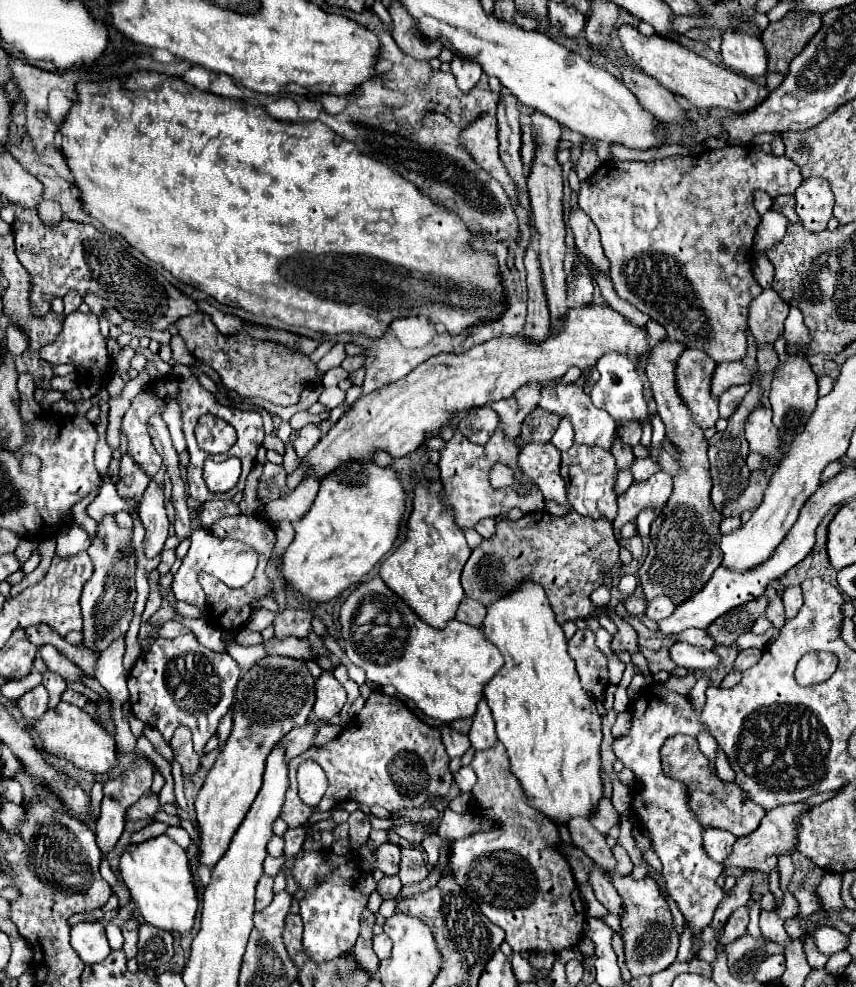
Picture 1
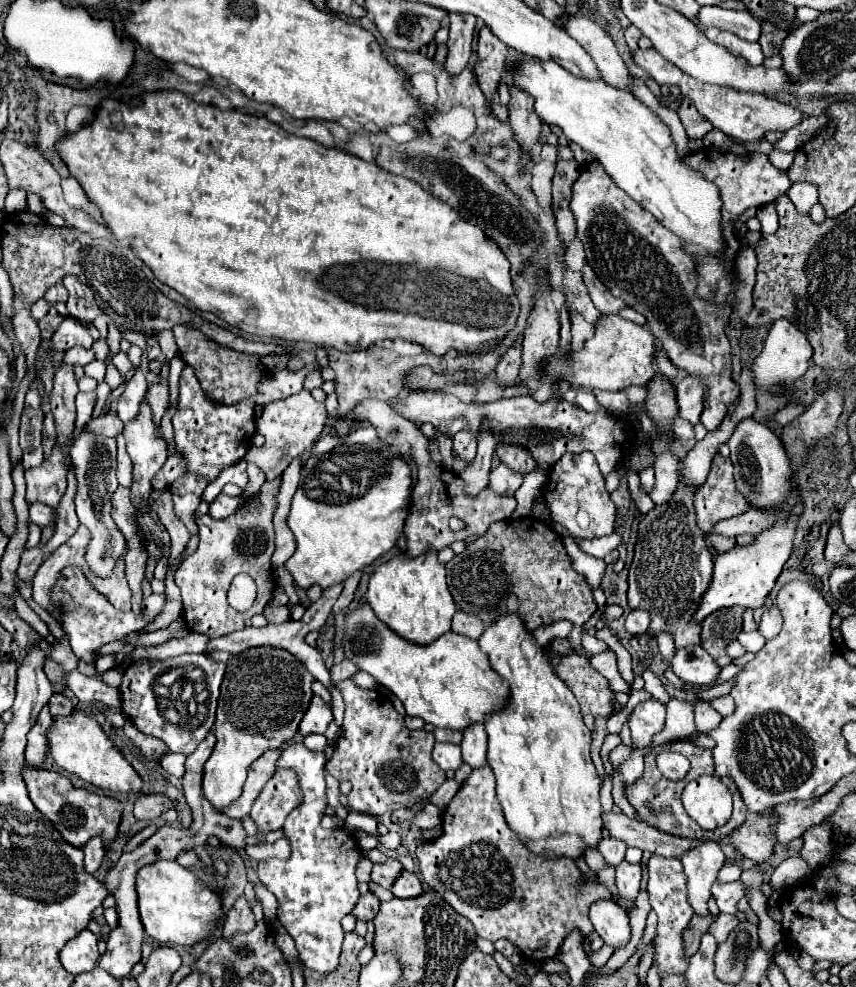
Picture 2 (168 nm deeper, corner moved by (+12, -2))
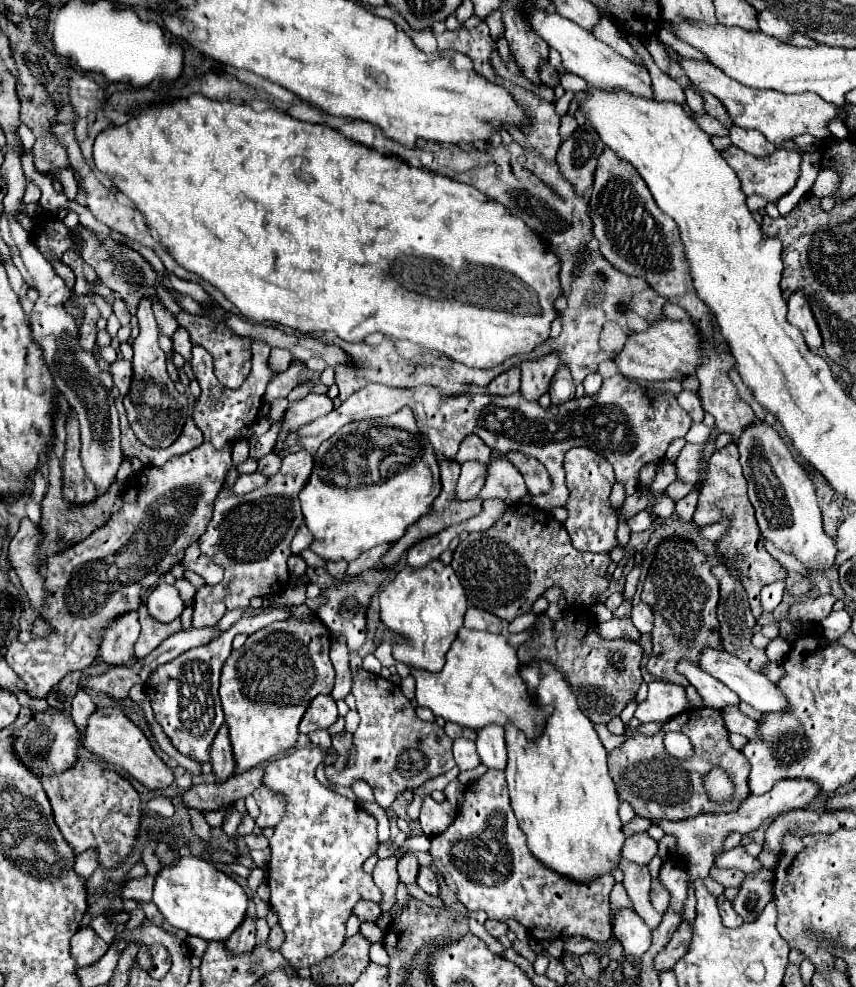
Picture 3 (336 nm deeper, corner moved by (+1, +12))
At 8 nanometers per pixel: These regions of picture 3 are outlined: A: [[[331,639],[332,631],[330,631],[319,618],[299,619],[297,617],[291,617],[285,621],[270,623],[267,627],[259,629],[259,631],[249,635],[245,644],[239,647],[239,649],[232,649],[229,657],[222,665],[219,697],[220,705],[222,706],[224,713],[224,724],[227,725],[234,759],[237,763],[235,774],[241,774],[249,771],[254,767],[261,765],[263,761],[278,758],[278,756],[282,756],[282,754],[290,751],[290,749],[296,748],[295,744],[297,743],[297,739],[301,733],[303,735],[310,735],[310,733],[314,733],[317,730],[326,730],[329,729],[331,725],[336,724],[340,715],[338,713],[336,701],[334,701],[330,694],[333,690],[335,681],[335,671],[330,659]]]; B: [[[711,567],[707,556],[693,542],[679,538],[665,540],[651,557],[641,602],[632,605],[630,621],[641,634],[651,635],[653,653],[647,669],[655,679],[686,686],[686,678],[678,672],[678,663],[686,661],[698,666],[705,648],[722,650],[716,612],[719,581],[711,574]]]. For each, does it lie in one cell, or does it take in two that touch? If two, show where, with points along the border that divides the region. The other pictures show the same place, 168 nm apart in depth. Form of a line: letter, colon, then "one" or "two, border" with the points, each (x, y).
A: two, border (329, 694), (321, 693), (310, 701), (298, 723), (297, 731), (299, 733)
B: two, border (641, 602), (644, 602), (652, 613), (653, 625), (650, 633)

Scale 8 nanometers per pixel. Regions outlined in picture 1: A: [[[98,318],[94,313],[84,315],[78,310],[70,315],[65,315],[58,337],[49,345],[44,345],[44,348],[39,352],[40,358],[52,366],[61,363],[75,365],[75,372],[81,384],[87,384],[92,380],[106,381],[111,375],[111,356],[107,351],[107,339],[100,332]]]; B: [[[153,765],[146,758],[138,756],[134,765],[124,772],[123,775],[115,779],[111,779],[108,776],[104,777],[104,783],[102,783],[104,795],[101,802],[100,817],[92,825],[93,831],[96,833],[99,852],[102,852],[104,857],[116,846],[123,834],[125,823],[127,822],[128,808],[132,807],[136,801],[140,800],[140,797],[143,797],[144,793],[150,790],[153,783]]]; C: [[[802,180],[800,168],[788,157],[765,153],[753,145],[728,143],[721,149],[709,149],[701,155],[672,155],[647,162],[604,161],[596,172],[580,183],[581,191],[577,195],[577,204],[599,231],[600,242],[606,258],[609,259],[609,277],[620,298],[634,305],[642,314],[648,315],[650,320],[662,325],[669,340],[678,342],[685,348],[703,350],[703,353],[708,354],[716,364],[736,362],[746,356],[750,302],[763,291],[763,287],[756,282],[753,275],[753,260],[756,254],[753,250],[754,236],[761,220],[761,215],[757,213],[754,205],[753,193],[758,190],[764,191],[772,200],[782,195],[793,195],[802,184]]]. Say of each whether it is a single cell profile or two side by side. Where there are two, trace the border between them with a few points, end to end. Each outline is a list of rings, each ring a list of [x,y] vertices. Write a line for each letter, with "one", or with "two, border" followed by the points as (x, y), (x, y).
A: one
B: one
C: one

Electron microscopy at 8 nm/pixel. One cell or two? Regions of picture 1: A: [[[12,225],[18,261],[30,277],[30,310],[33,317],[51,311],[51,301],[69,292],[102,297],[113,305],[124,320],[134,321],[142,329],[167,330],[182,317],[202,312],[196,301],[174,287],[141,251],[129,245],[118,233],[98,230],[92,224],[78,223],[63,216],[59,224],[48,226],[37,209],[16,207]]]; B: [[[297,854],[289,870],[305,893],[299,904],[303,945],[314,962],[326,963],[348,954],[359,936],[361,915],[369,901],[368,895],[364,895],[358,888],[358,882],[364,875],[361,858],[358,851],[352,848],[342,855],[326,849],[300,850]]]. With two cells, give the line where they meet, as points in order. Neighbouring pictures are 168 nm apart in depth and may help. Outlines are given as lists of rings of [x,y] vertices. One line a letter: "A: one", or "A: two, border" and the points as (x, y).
A: one
B: one

